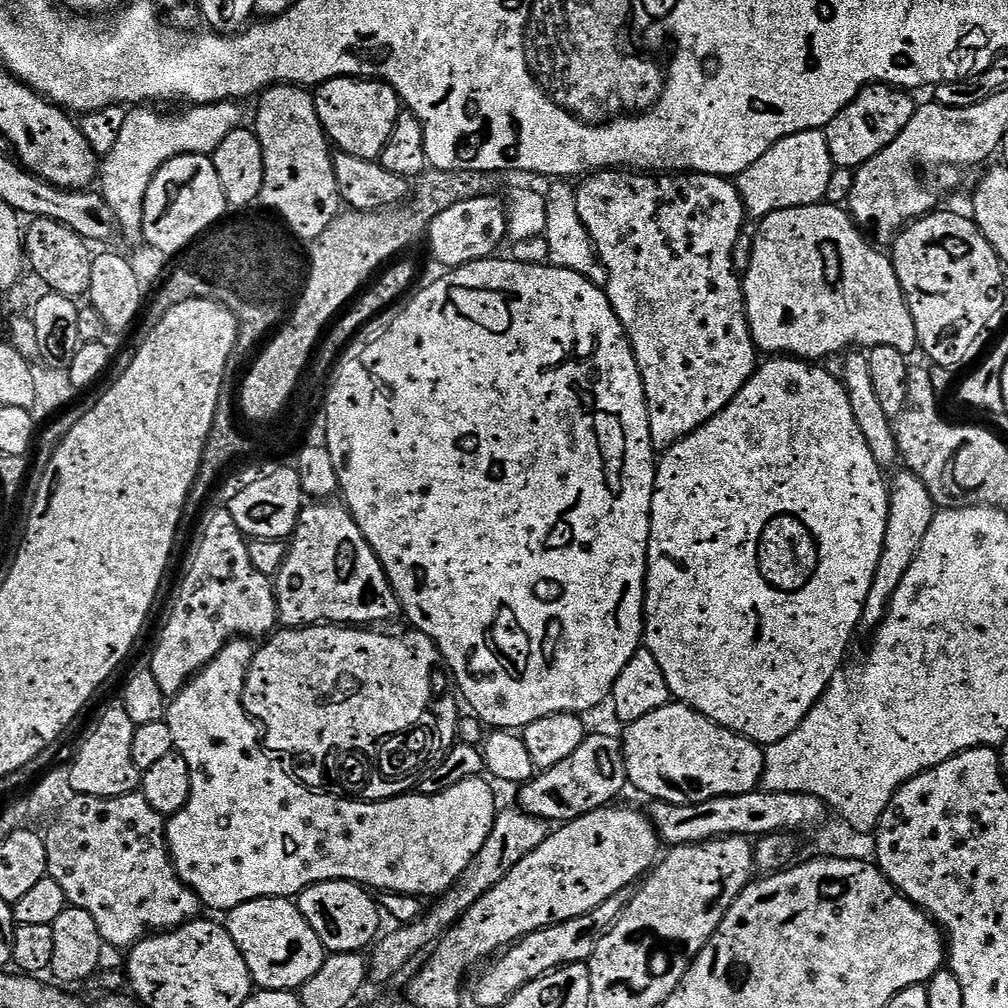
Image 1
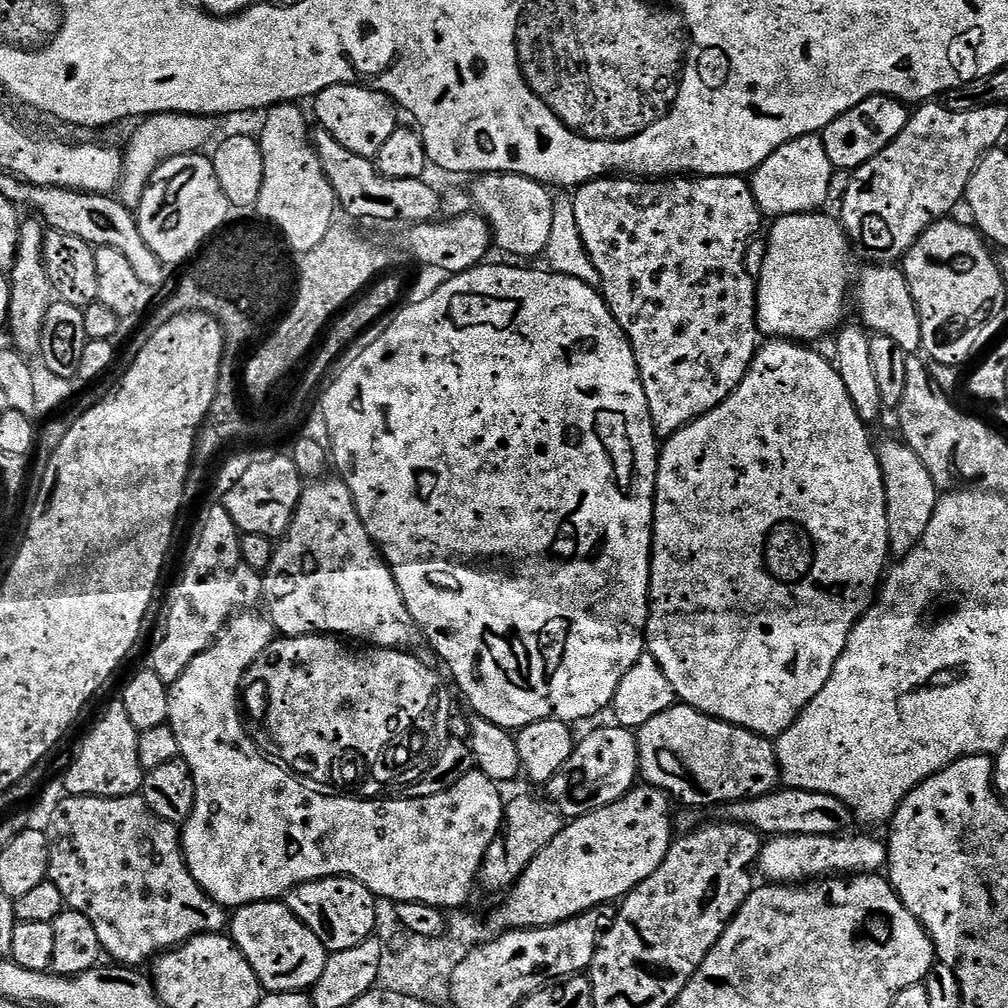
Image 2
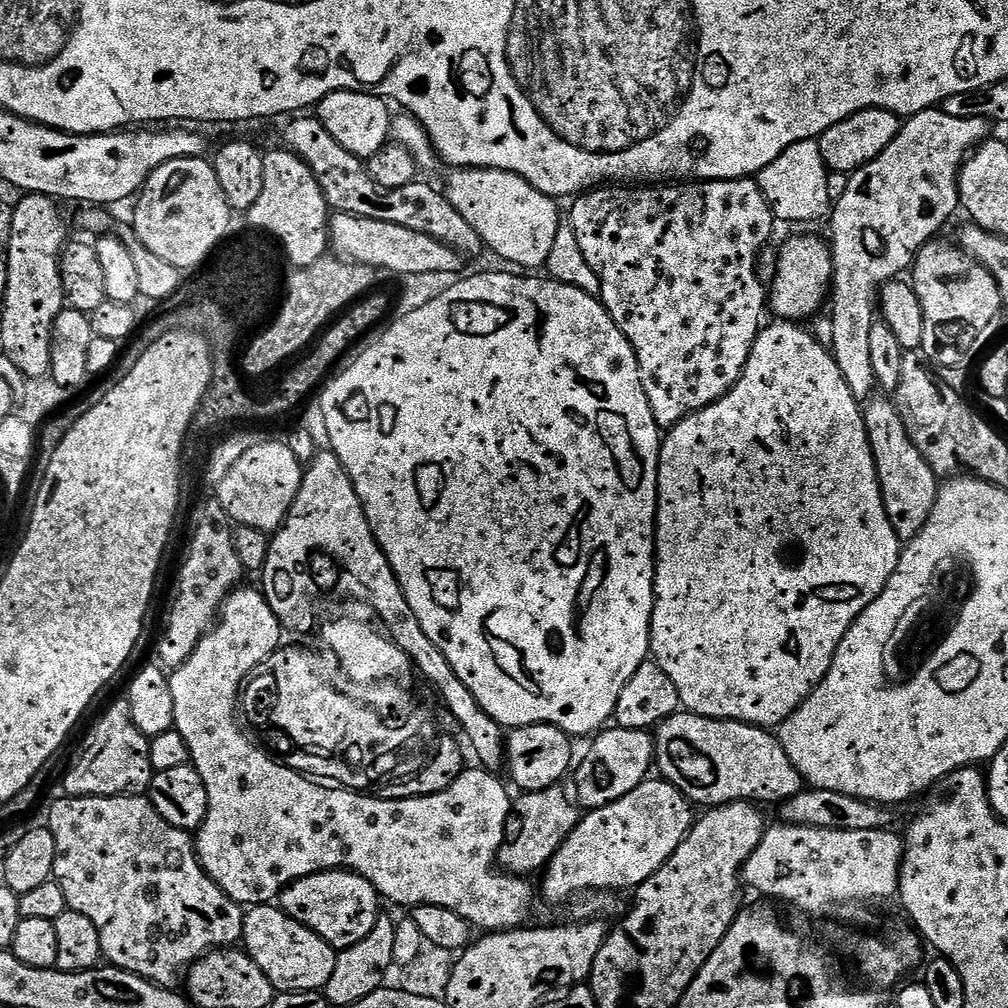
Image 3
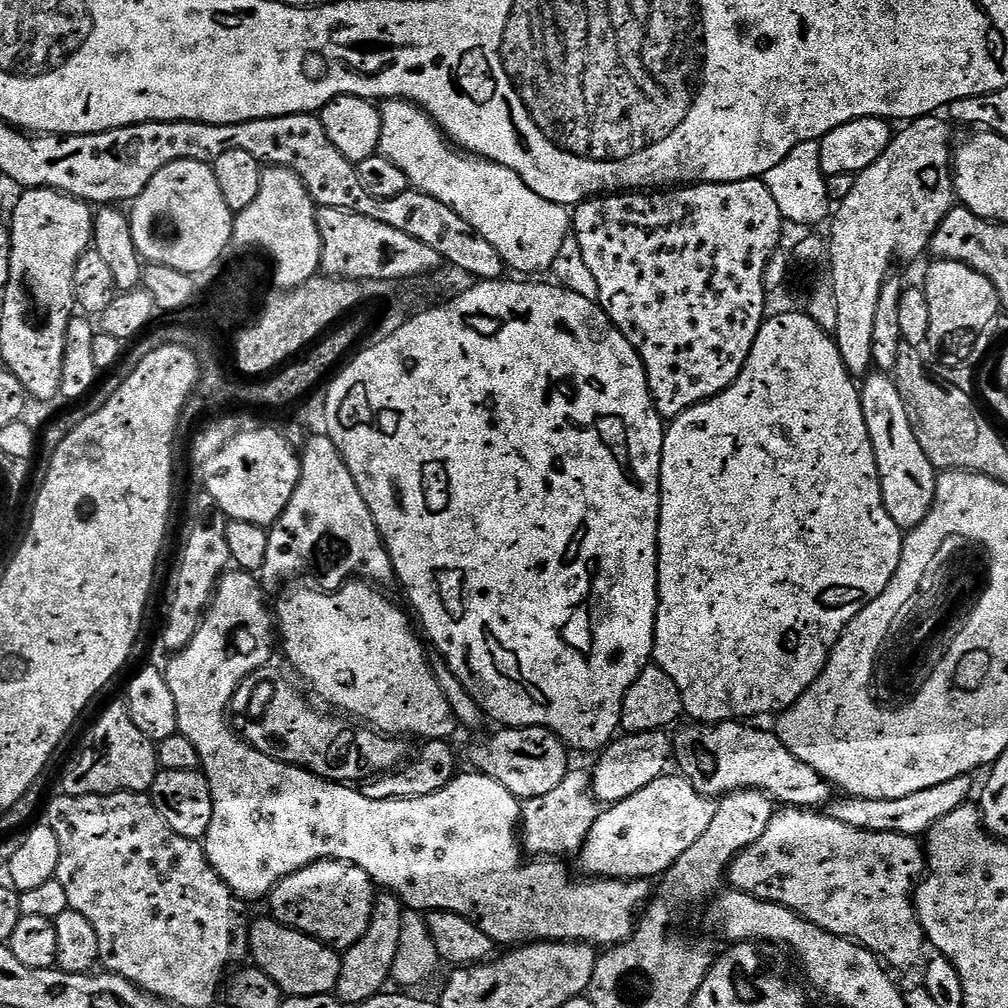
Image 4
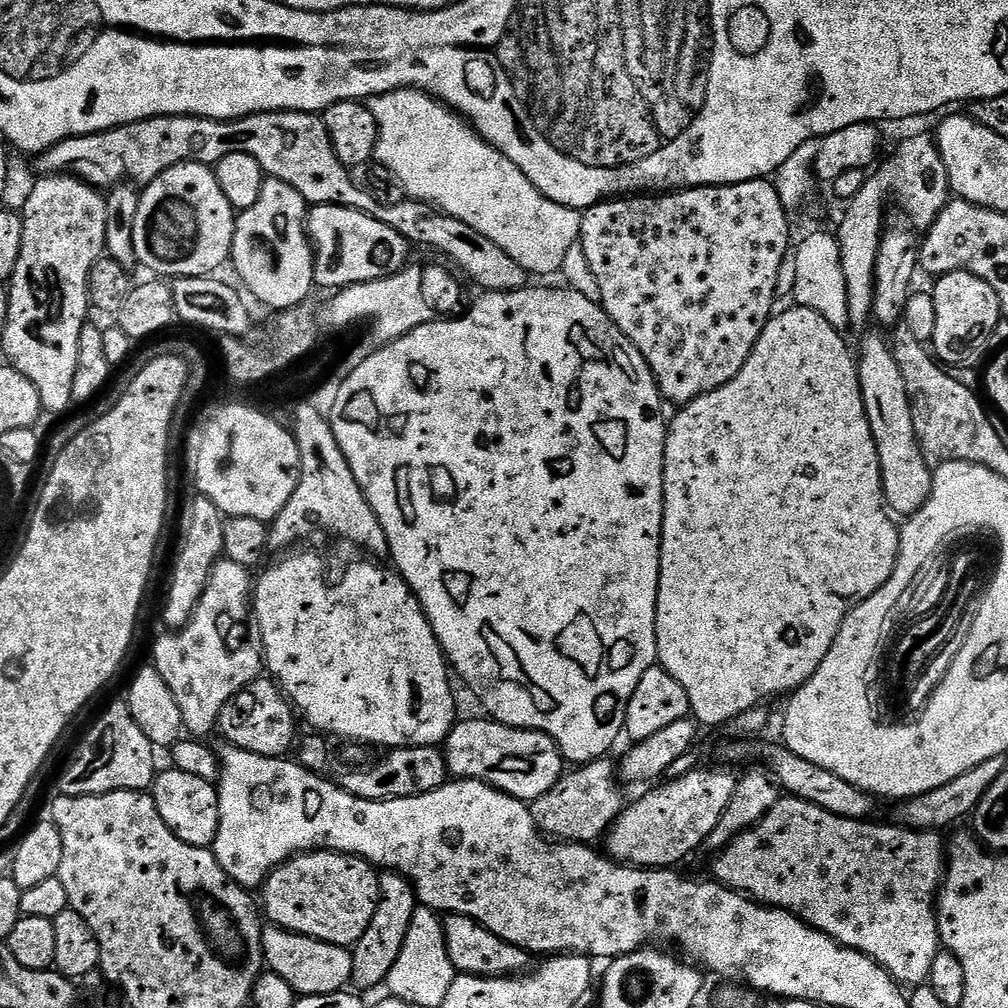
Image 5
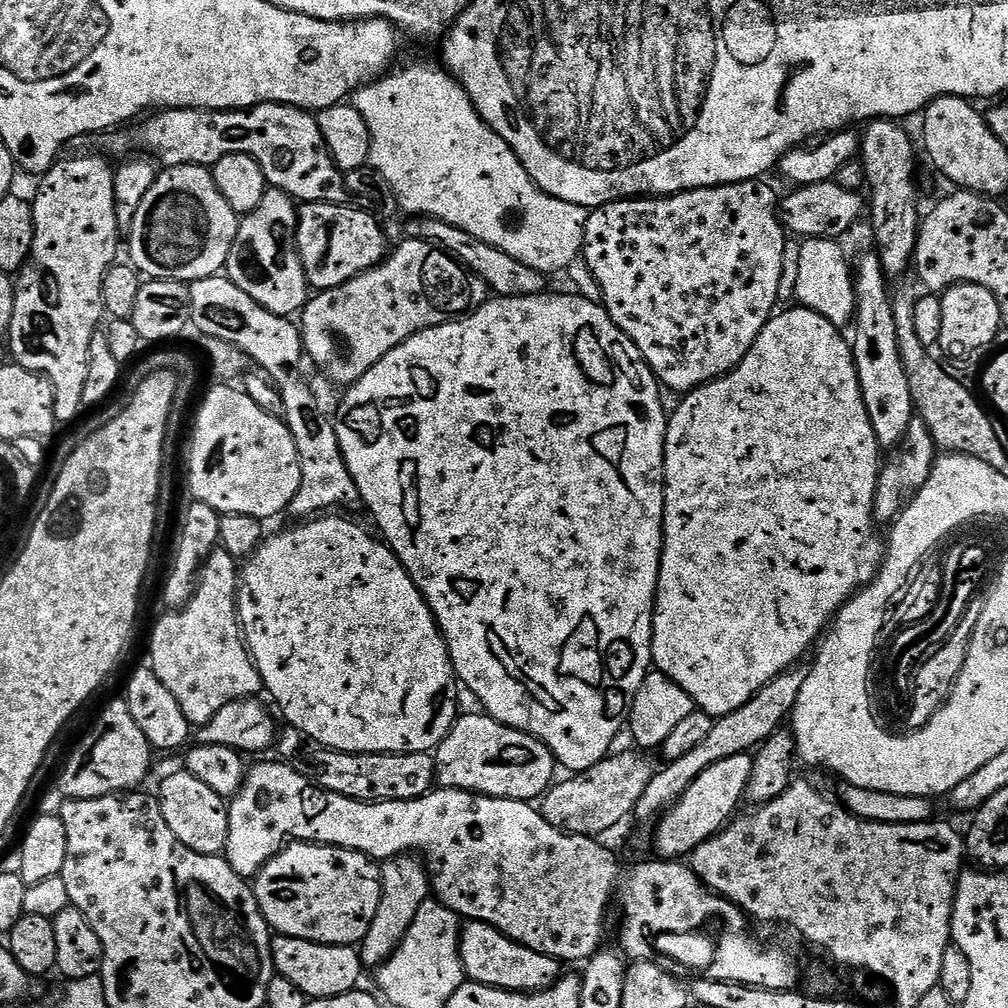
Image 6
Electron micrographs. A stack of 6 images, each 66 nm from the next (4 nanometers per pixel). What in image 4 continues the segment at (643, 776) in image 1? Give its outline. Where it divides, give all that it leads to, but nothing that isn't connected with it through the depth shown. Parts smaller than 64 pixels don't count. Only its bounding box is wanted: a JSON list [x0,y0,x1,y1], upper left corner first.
[672,722,834,810]

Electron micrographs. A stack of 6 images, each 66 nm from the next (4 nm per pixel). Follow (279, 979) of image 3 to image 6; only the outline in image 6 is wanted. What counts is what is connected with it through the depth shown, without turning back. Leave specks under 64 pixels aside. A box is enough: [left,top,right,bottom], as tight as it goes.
[272,934,362,1000]

